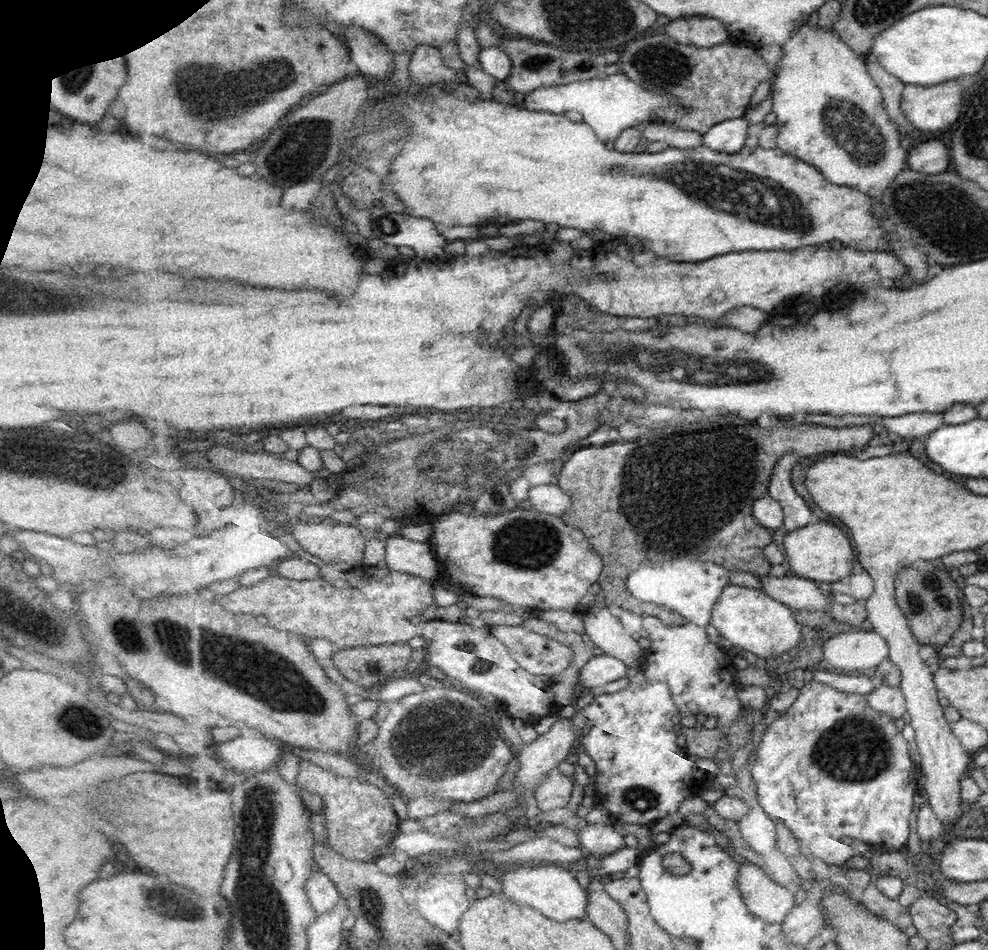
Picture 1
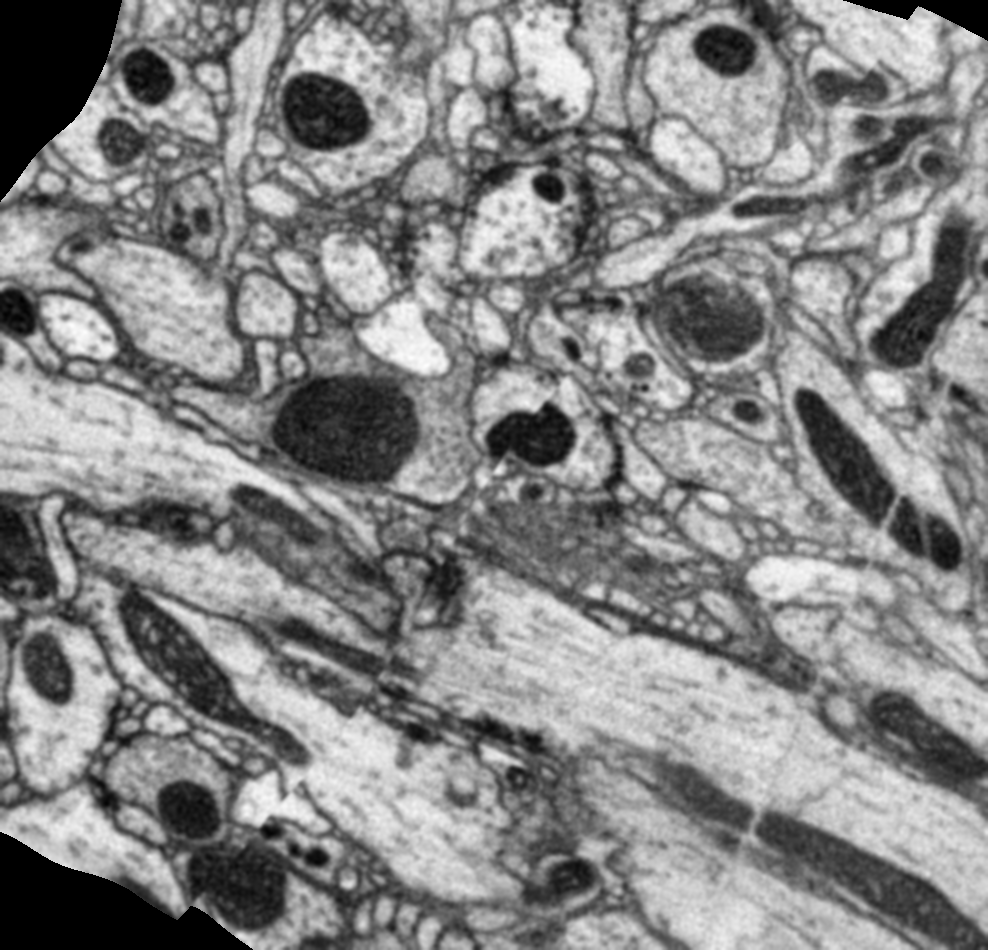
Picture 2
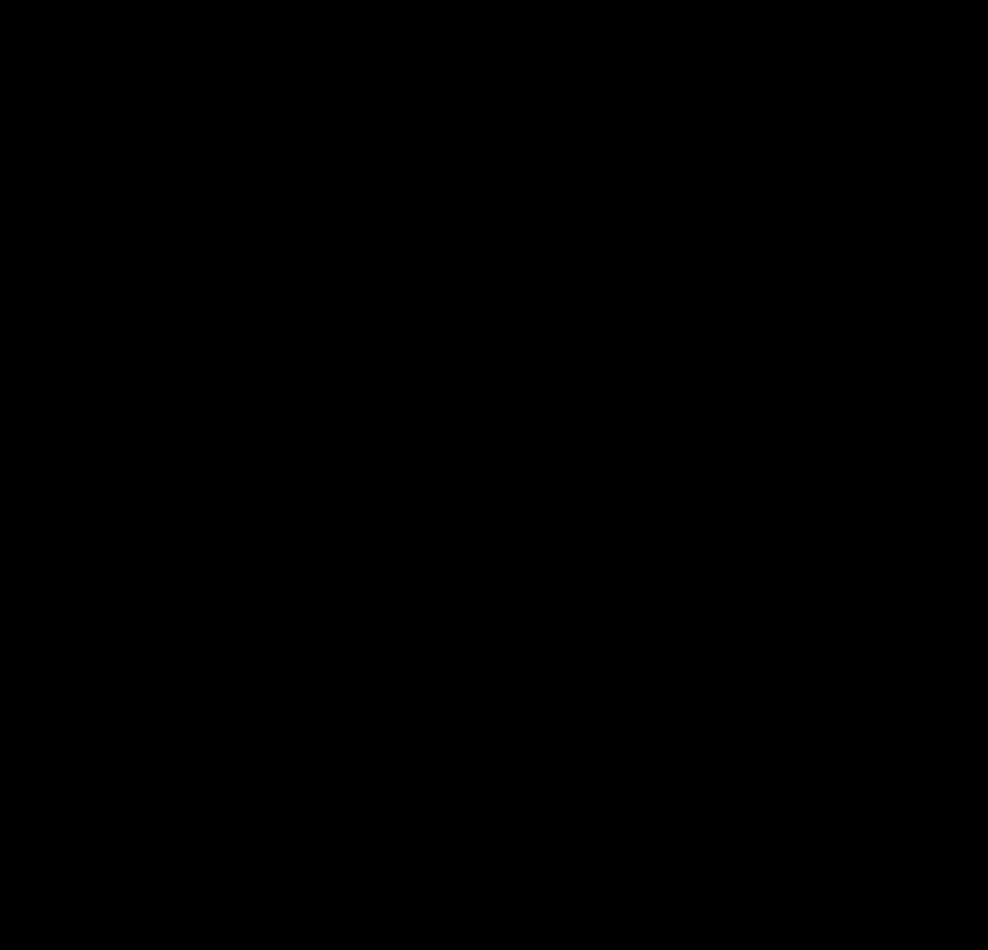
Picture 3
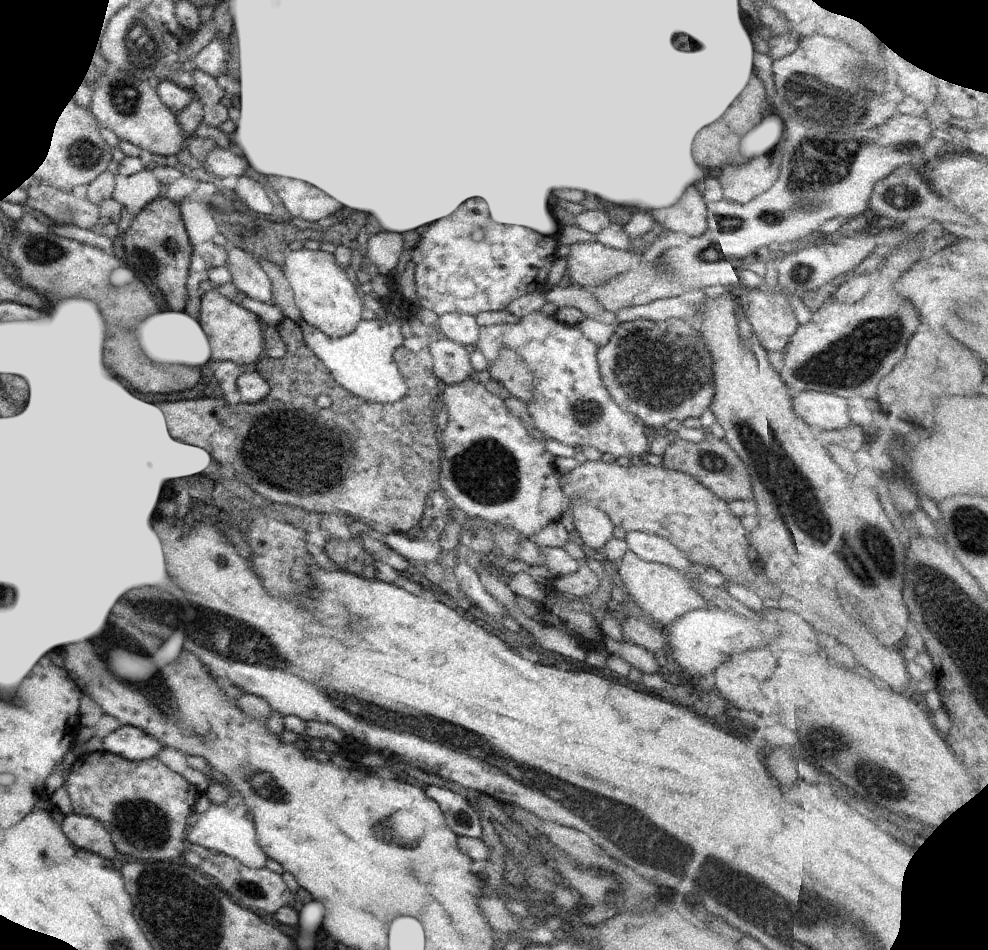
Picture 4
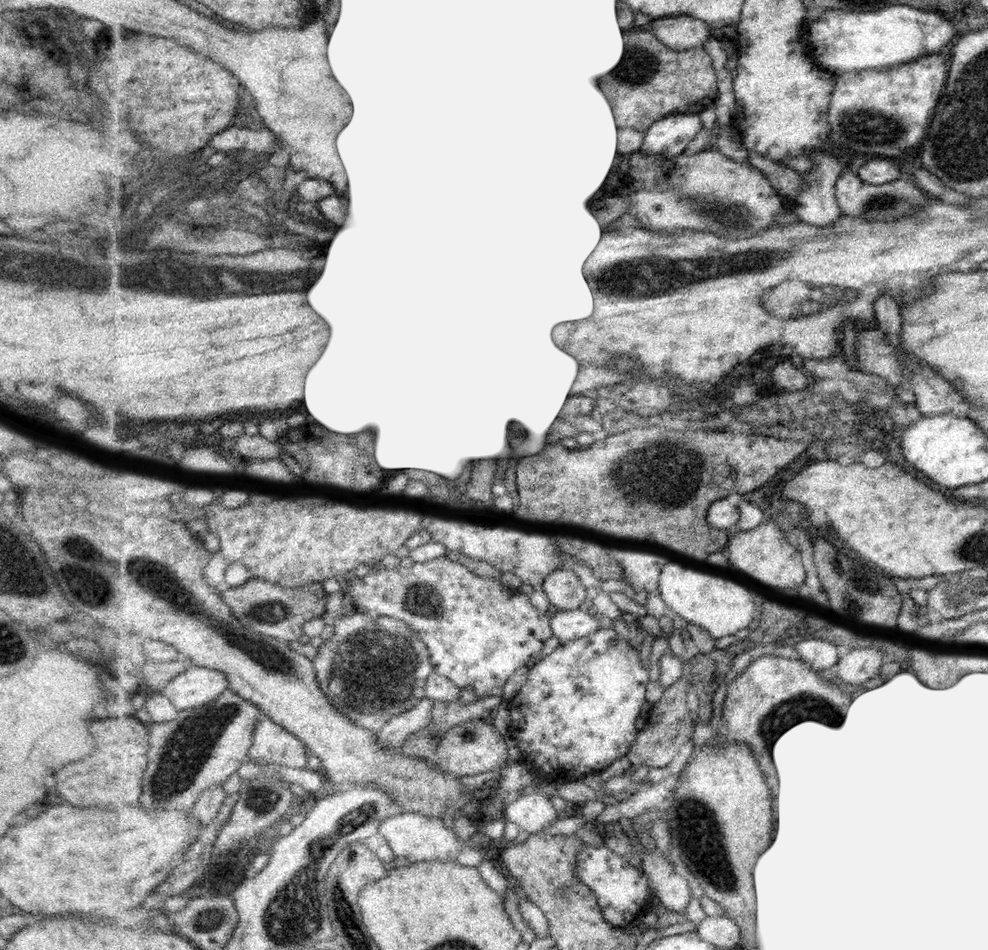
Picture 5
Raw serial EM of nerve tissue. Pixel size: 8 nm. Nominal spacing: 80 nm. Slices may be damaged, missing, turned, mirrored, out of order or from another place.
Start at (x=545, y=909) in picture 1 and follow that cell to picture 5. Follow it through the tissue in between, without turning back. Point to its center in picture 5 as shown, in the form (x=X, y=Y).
(x=421, y=839)

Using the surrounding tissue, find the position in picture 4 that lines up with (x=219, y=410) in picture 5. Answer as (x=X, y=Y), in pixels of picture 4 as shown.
(x=654, y=704)

